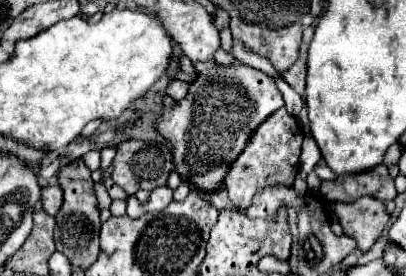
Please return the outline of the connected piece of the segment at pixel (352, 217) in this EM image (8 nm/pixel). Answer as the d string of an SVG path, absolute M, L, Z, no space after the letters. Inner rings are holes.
M370 196L358 198L352 204L336 202L334 214L342 224L342 228L346 230L346 234L358 242L358 248L362 252L368 252L372 248L372 244L380 238L390 218L384 204ZM348 230L354 230L354 232L348 232Z

